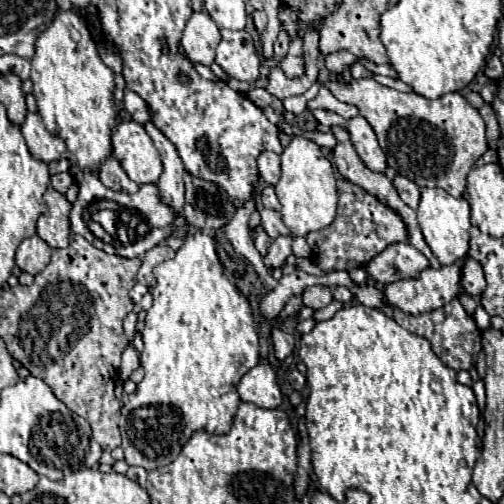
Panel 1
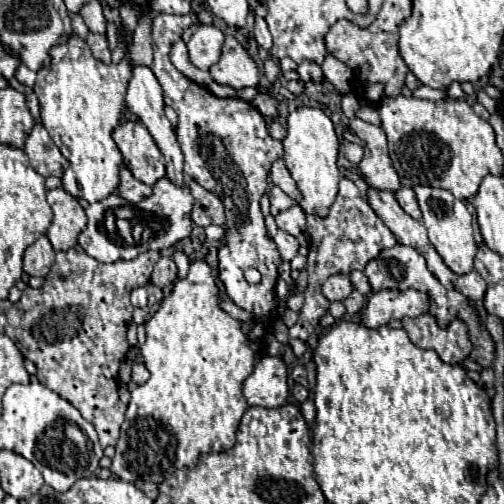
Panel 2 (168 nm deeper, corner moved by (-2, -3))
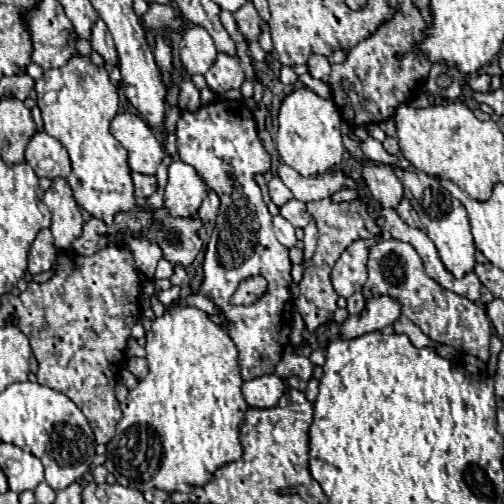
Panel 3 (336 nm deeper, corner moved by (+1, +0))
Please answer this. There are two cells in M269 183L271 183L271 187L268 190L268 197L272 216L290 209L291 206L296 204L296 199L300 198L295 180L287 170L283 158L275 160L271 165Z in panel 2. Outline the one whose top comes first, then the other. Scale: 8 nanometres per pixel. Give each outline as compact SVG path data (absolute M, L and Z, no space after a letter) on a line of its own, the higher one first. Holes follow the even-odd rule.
M283 158L277 159L271 165L269 183L282 189L282 191L294 199L300 198L300 193L296 189L295 180L291 177L289 170L283 162Z
M271 185L268 190L268 197L270 201L270 213L272 216L278 215L287 209L290 209L291 206L296 204L296 199L289 197L285 194L281 188Z

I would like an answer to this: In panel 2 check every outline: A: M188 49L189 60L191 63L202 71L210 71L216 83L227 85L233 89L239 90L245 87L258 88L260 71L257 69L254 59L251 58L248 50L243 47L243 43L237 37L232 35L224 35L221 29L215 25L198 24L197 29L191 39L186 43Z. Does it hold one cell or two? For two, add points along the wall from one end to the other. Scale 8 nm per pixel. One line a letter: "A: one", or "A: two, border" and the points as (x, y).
A: two, border (226, 35), (222, 42), (219, 58), (209, 69)

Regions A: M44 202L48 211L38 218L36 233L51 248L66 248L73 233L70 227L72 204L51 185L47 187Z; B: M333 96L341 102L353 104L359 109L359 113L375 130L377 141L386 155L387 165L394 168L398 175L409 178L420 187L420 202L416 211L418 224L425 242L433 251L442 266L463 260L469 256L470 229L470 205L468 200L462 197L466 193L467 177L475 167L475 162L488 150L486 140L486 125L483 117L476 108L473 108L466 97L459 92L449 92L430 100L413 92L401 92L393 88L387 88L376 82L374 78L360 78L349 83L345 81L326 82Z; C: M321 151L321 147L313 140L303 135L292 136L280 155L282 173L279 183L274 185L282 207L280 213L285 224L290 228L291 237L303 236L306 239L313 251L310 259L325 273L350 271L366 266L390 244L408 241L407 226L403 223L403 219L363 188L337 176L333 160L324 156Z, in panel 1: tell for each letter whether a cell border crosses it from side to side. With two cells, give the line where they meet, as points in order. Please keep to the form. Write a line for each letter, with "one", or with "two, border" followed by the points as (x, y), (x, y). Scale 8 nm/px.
A: one
B: two, border (420, 189), (423, 186), (438, 186), (448, 191), (454, 197), (462, 197)
C: two, border (337, 176), (337, 206), (334, 217), (324, 227), (303, 236)

